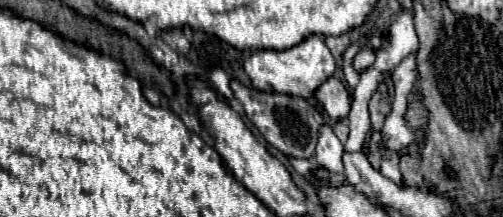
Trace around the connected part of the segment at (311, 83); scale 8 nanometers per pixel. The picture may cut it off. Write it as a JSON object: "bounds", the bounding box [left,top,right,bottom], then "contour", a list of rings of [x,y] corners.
{"bounds":[244,35,336,99],"contour":[[[310,35],[298,45],[284,51],[274,49],[255,51],[244,61],[244,71],[250,77],[250,83],[254,89],[266,91],[266,93],[286,93],[294,97],[306,97],[306,99],[312,97],[314,89],[322,81],[326,81],[334,73],[334,69],[336,69],[334,57],[330,49],[324,45],[322,37],[318,35]]]}

